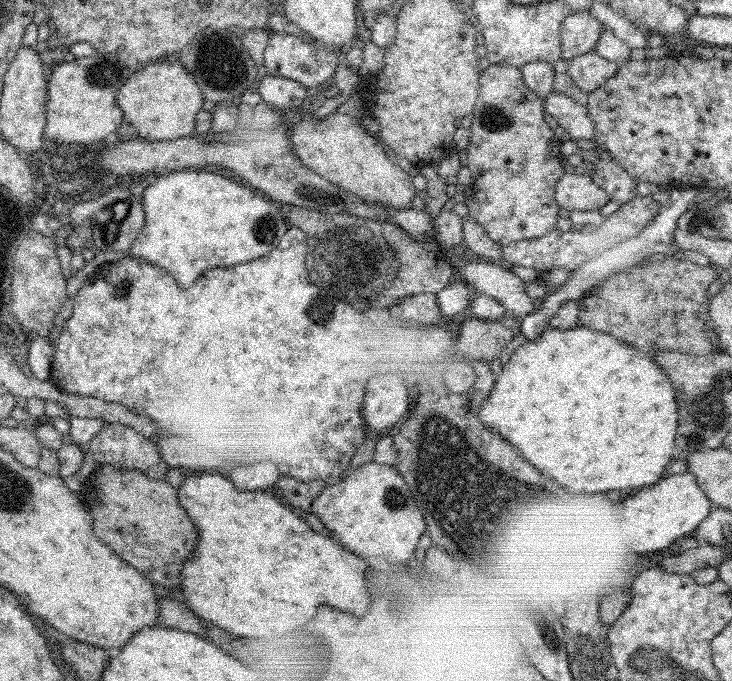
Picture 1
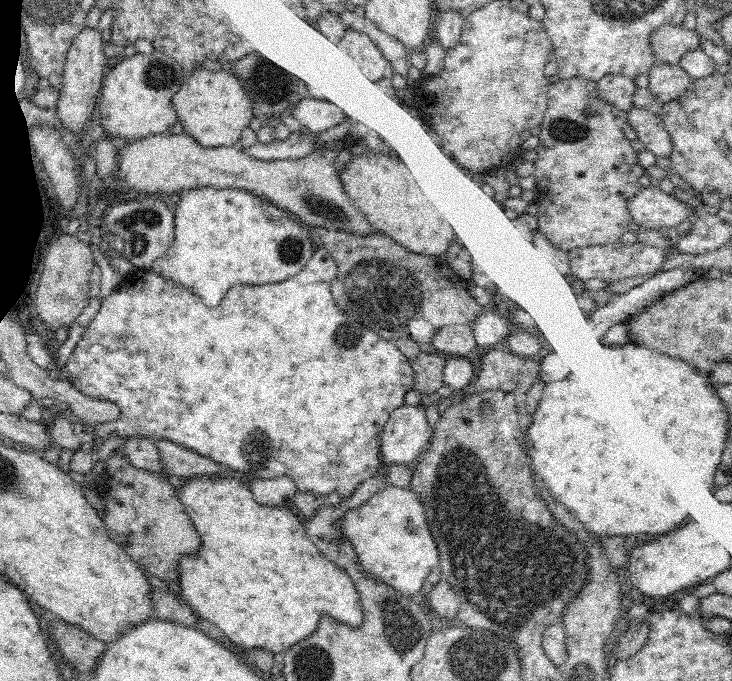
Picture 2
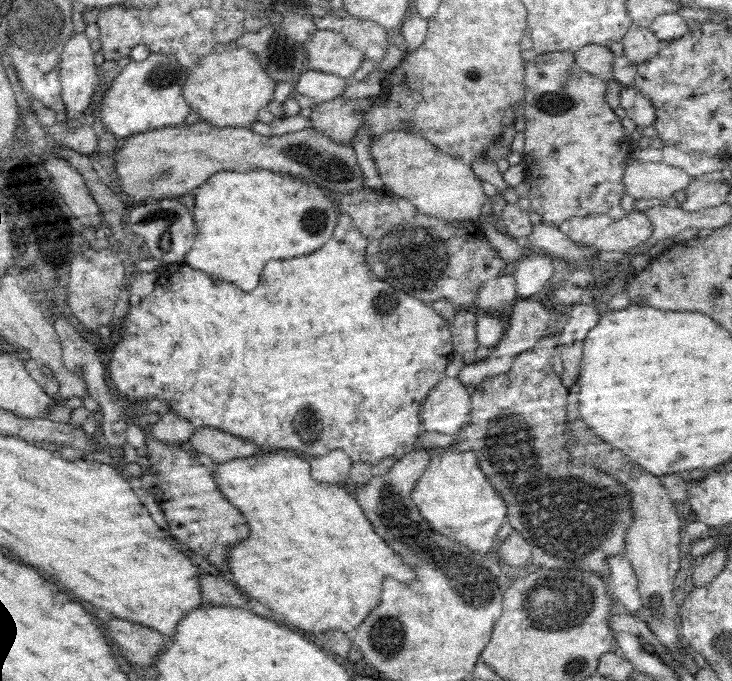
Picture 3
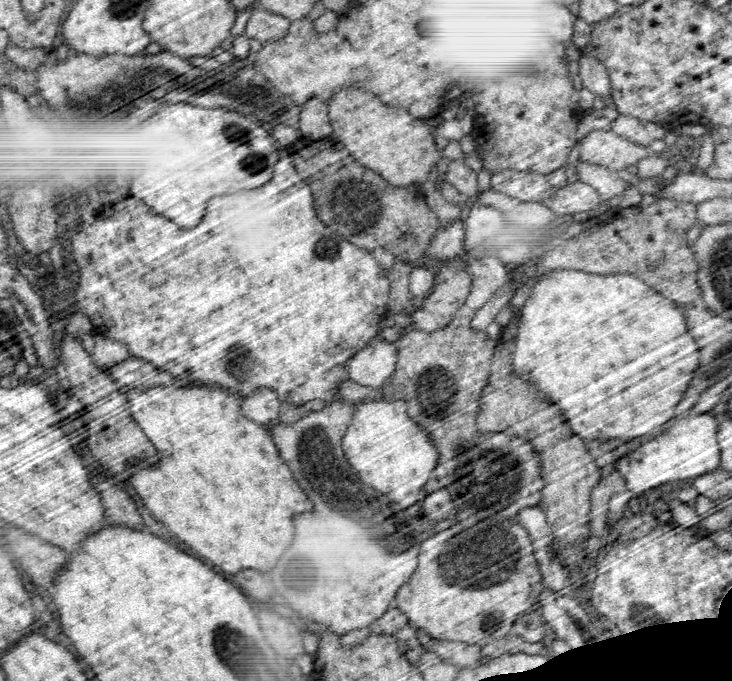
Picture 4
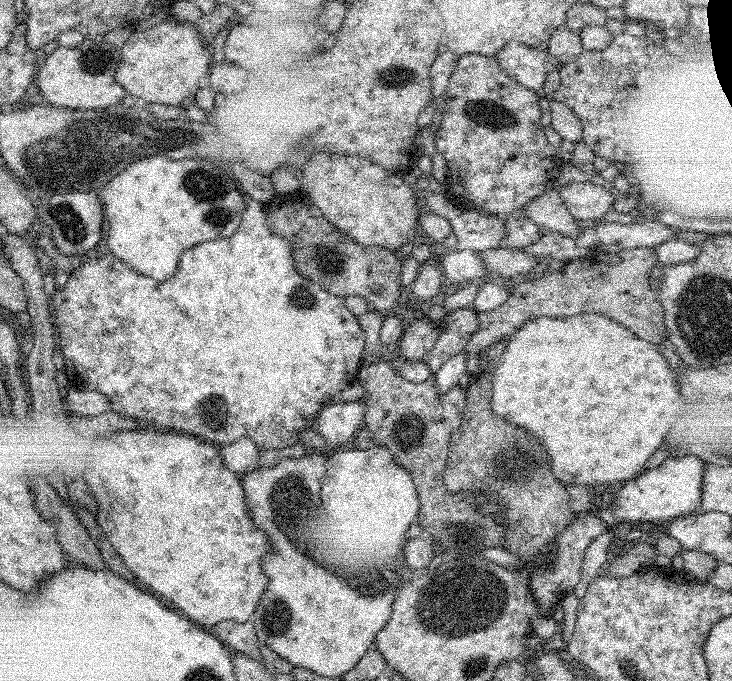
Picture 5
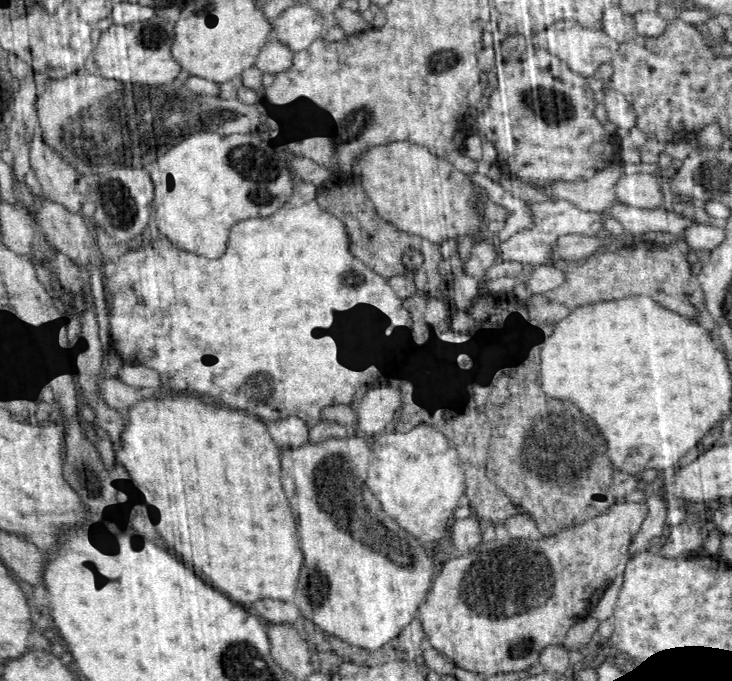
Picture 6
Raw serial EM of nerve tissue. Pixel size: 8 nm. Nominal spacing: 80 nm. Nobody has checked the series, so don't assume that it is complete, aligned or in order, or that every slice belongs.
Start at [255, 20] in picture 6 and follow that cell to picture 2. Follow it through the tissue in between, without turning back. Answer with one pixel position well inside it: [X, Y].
[212, 109]

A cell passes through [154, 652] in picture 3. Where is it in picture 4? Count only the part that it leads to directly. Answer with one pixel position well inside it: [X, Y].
[42, 561]

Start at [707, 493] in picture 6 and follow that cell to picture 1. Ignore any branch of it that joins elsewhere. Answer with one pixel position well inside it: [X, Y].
[659, 514]

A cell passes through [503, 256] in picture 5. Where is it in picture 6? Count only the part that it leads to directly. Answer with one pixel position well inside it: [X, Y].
[576, 248]

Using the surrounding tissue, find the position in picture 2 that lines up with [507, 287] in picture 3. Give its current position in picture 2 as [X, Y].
[477, 335]

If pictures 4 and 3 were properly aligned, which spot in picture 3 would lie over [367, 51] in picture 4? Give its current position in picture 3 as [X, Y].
[418, 103]

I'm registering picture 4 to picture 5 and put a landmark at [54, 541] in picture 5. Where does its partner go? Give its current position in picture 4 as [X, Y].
[80, 486]

